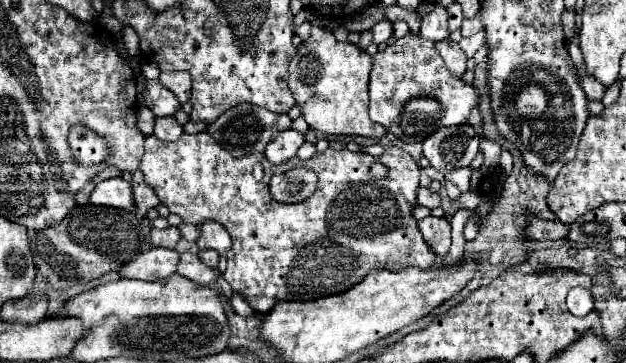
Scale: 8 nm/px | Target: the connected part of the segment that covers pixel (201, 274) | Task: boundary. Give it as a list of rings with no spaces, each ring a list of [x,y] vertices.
[[[182,253],[180,265],[178,265],[178,273],[182,277],[188,277],[190,281],[196,281],[198,285],[210,285],[218,279],[220,271],[218,269],[210,269],[206,263],[202,263],[194,253]]]

